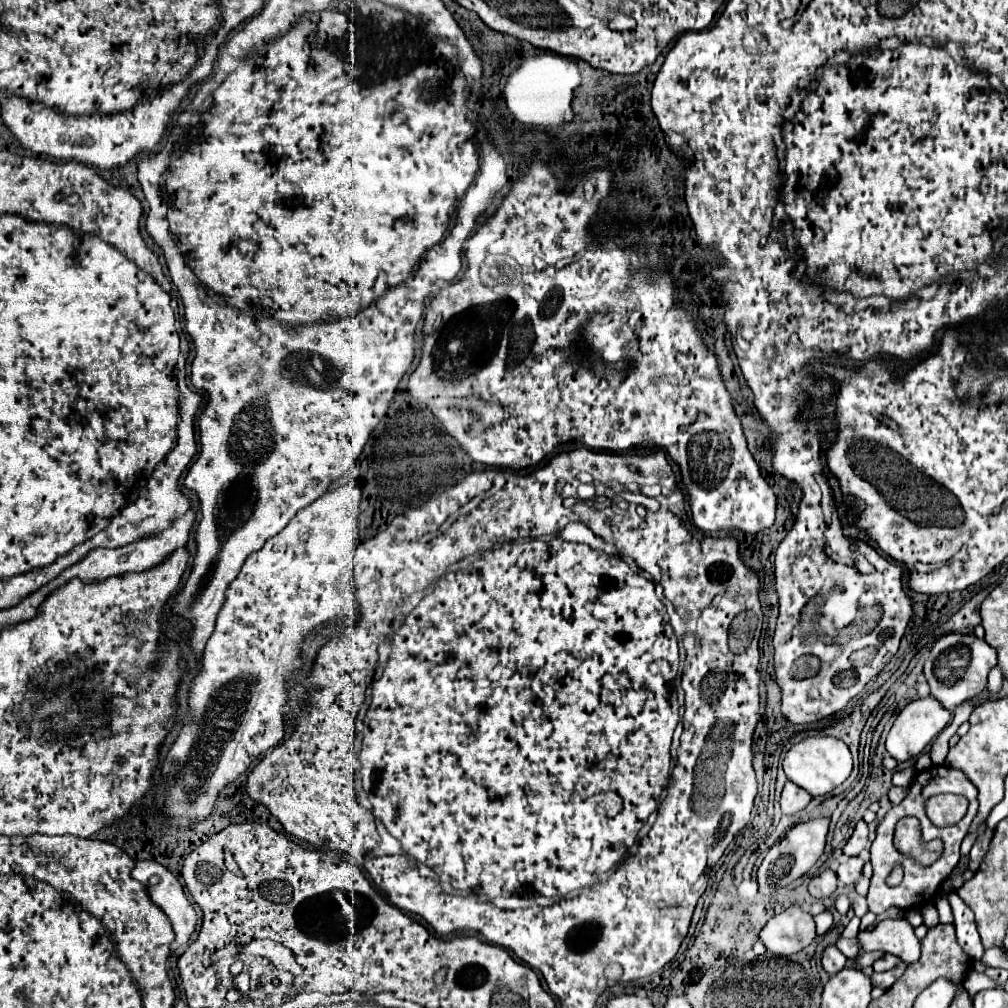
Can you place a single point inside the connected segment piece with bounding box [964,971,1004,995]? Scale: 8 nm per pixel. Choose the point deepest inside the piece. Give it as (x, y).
(975, 982)

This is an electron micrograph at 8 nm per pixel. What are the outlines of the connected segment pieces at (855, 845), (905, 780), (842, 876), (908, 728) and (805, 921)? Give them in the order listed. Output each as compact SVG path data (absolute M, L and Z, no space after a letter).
M858 821L852 837L848 839L848 843L844 847L844 853L846 855L860 855L860 851L866 847L866 843L868 843L868 827L864 821Z
M910 767L910 769L902 769L902 771L896 771L894 777L892 777L892 785L910 785L912 779L916 777L916 769Z
M848 857L846 861L840 863L836 875L840 879L840 883L844 885L852 885L858 881L860 873L862 873L862 867L864 867L864 861L860 857Z
M926 697L926 699L916 699L916 701L910 701L902 711L900 715L896 717L888 737L886 737L886 749L888 753L896 759L896 761L906 761L910 757L918 757L924 747L934 739L938 737L938 733L952 721L952 713L946 711L938 699L934 697Z
M790 907L774 915L760 931L760 941L768 951L780 957L794 955L816 939L812 915L800 907Z

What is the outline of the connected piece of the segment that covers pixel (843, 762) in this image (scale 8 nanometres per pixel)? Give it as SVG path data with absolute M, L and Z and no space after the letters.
M814 735L806 737L800 743L792 745L784 757L784 773L786 777L806 789L812 797L826 795L840 783L844 783L852 771L852 755L848 745L842 739L830 737L830 735Z

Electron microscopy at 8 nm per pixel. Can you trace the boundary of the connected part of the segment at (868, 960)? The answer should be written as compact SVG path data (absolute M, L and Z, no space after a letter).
M870 951L870 953L864 953L864 955L856 957L856 963L854 963L854 959L850 959L846 963L846 967L848 969L864 969L864 967L870 967L876 959L878 959L878 953L876 951Z

